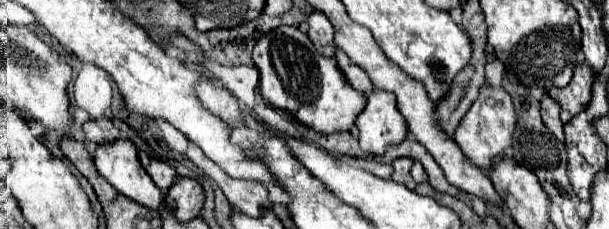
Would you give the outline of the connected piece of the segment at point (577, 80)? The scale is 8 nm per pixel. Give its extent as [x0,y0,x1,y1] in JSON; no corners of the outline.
[549,65,593,123]

